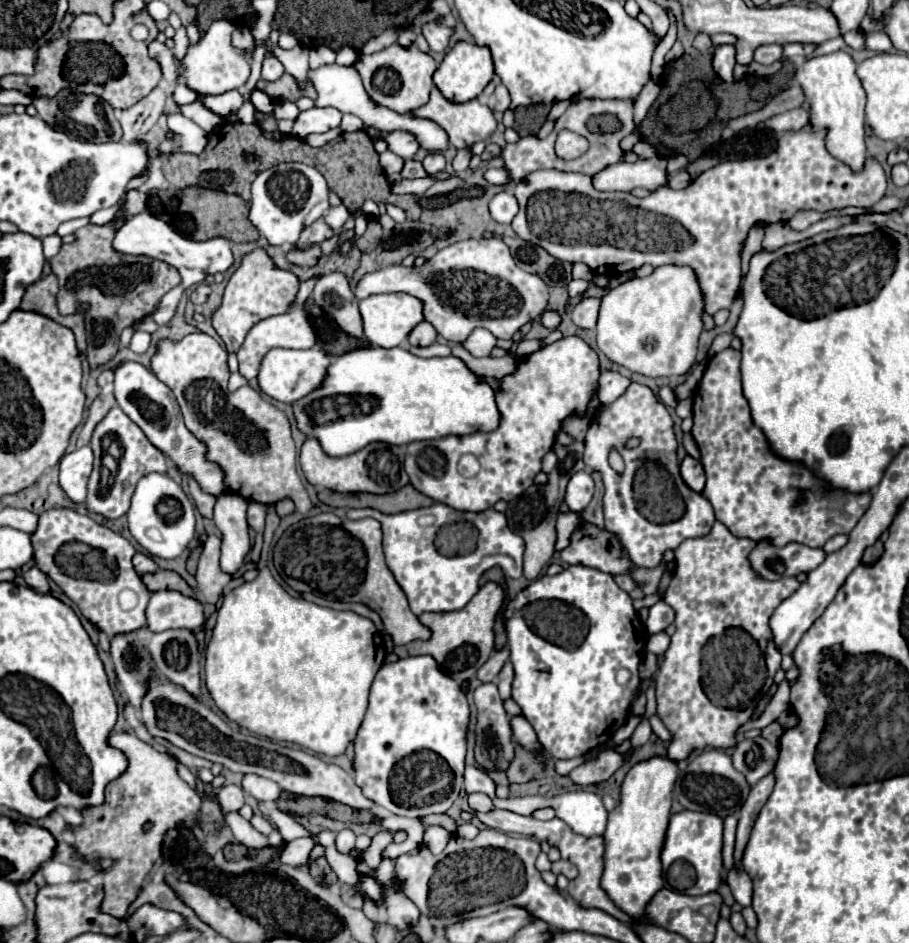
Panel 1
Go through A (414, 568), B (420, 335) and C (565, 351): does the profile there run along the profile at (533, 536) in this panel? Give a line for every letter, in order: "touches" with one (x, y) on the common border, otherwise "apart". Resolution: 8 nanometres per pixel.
A: touches (521, 539)
B: apart
C: touches (522, 493)

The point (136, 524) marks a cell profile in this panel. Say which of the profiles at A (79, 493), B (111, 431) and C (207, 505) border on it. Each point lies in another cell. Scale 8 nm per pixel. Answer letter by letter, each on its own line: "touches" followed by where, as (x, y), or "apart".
A: apart
B: touches (136, 485)
C: touches (192, 502)

